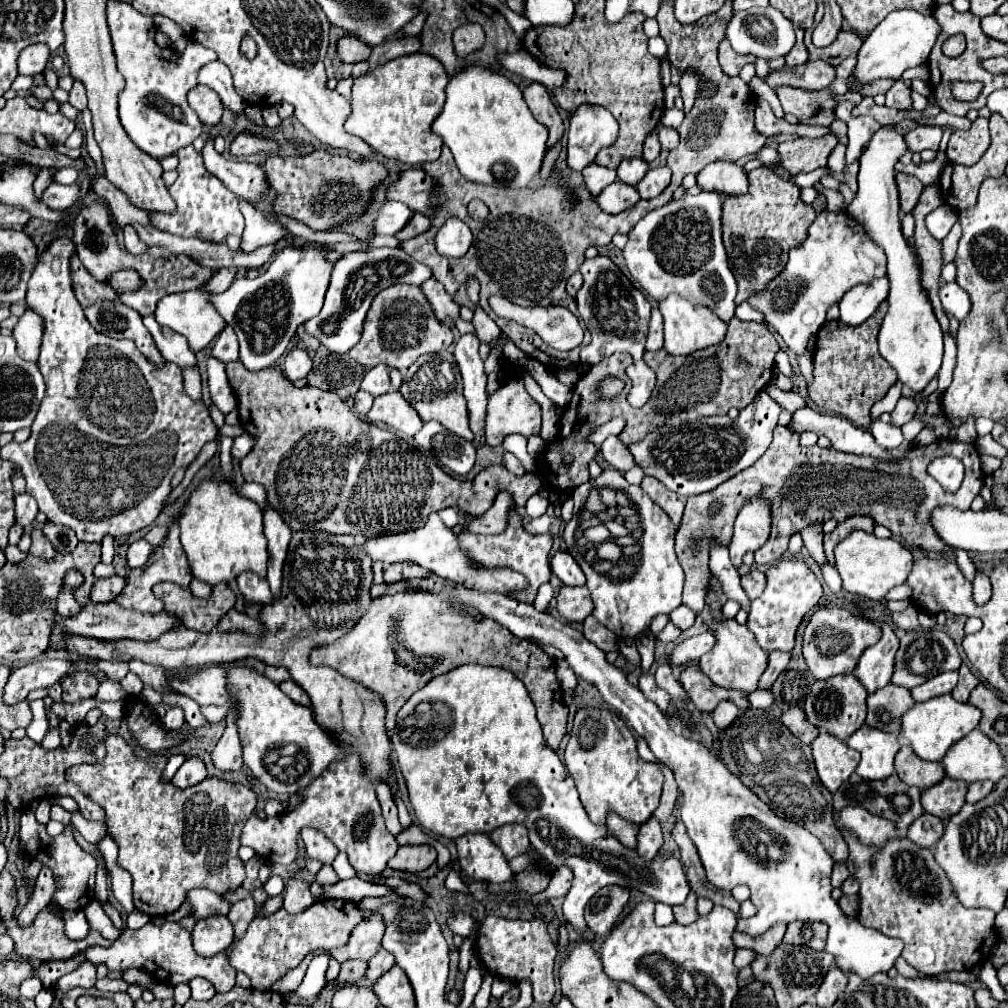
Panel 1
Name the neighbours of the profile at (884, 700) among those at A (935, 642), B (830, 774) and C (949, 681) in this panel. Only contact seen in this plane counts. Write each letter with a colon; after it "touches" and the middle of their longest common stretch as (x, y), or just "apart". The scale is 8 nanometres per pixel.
A: touches (900, 685)
B: apart
C: touches (911, 696)

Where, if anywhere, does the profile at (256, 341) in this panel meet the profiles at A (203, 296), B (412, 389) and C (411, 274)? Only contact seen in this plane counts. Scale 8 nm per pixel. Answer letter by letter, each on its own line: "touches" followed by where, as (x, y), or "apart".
A: touches (216, 306)
B: apart
C: touches (324, 298)

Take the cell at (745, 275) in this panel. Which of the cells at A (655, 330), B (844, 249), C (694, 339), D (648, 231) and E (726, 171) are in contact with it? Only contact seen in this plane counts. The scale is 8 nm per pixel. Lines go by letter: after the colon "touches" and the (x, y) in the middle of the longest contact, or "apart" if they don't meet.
A: apart
B: touches (787, 260)
C: apart
D: touches (727, 253)
E: touches (747, 189)

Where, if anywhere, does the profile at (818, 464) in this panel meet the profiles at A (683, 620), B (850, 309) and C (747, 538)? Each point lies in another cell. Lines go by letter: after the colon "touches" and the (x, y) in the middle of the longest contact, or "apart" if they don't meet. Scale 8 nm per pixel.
A: touches (689, 608)
B: apart
C: touches (739, 512)

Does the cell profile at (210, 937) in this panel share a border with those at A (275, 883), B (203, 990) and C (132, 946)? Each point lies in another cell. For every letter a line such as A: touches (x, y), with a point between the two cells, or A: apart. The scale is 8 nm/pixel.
A: apart
B: apart
C: touches (200, 954)

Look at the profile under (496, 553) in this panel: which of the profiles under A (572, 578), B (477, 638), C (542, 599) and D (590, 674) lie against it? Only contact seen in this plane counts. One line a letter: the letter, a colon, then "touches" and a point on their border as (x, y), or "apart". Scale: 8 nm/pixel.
A: touches (550, 566)
B: apart
C: touches (537, 591)
D: touches (521, 600)

